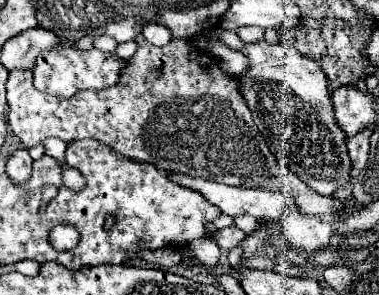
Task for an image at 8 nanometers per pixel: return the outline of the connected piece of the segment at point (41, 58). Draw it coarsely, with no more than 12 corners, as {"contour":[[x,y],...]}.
{"contour":[[72,40],[36,56],[34,86],[70,98],[118,84],[116,52]]}

